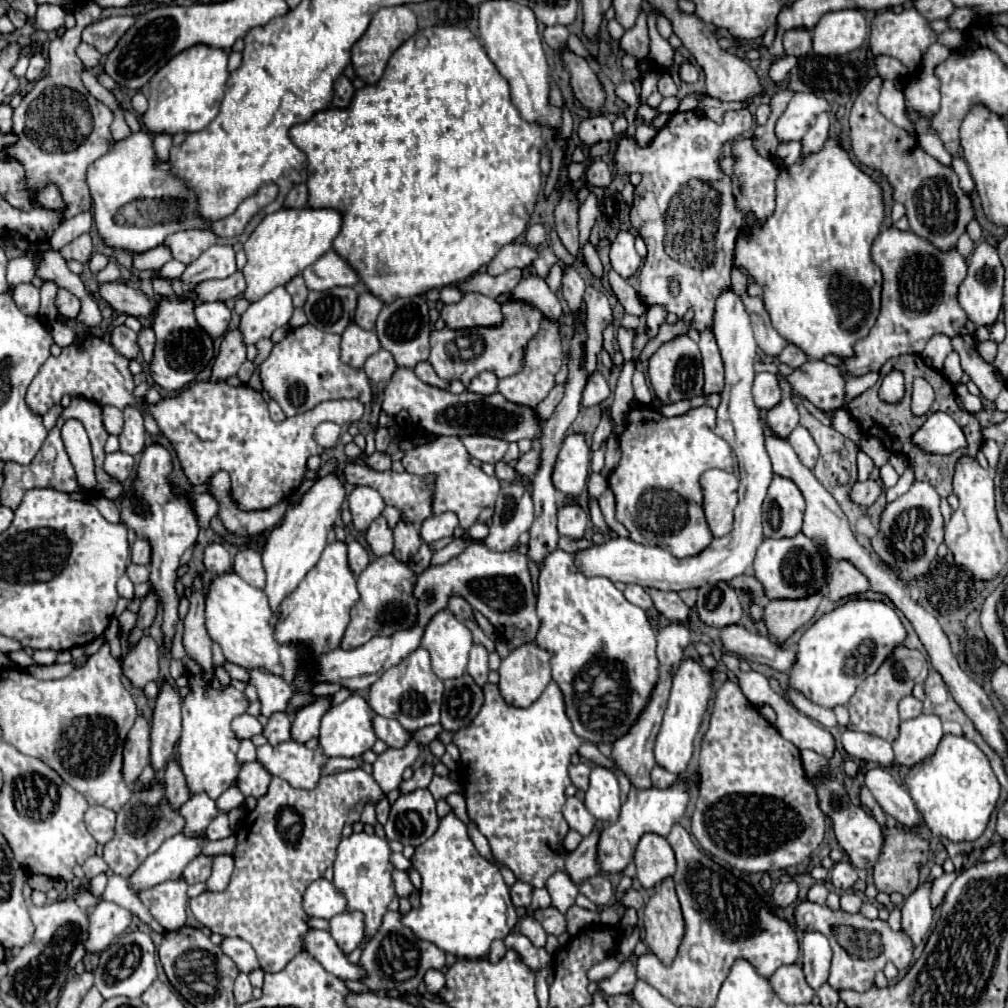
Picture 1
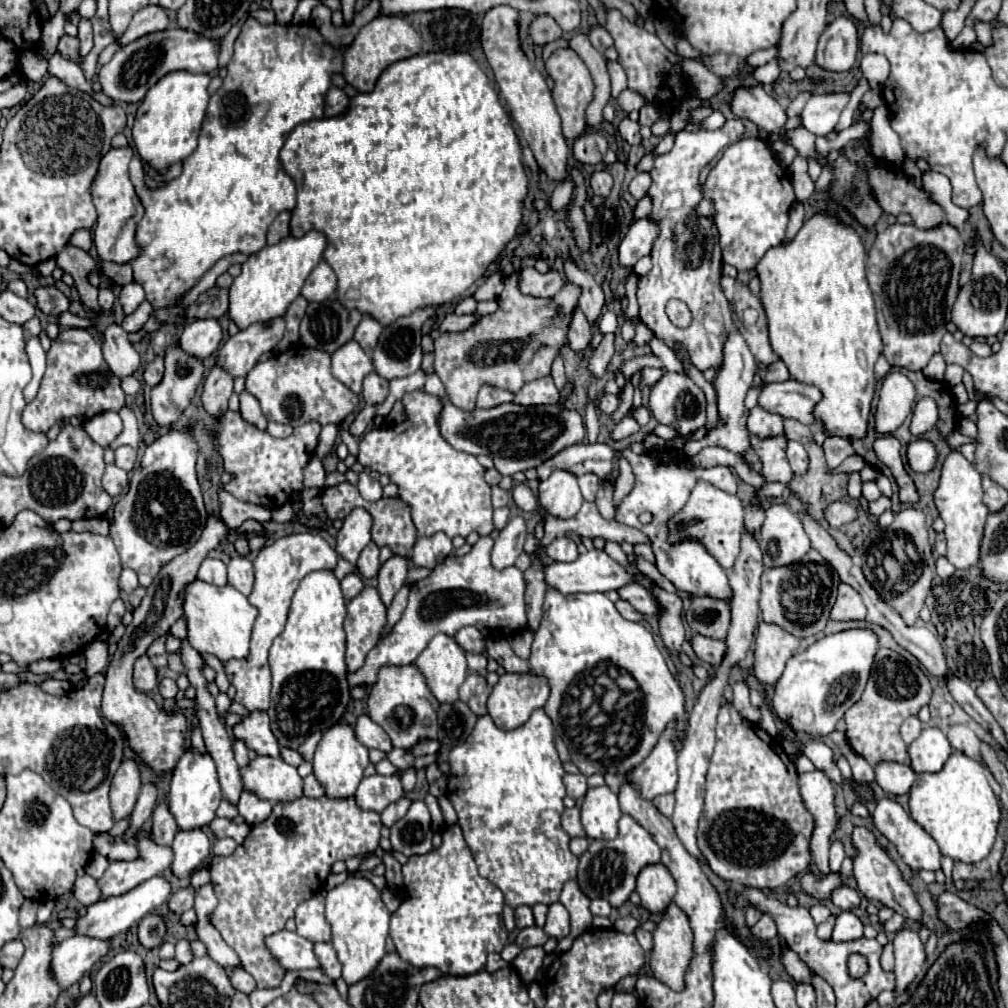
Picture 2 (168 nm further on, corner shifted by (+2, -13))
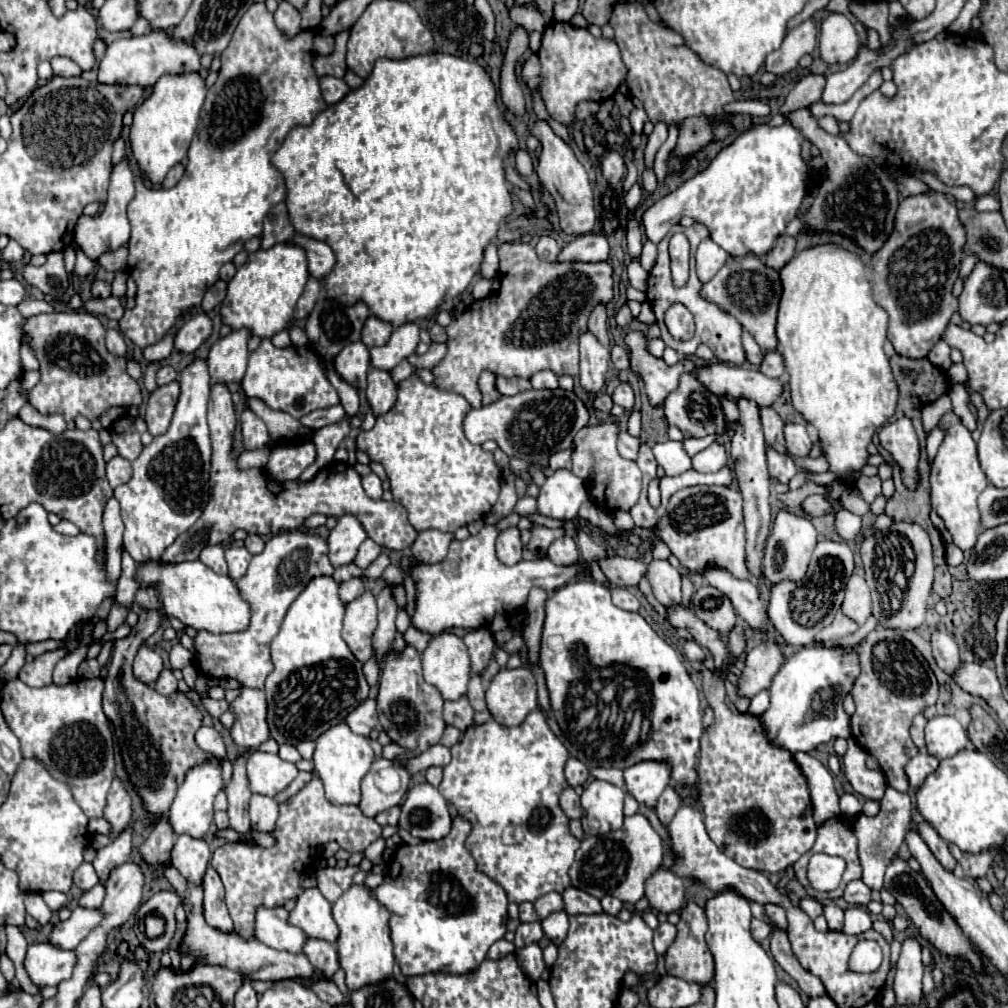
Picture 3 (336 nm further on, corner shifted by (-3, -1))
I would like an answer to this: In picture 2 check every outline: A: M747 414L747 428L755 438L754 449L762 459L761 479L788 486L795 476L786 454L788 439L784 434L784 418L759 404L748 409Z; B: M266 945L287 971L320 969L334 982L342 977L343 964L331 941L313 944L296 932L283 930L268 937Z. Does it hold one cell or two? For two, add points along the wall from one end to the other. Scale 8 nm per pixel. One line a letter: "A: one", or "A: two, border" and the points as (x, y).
A: two, border (783, 434), (769, 436), (755, 439)
B: two, border (314, 944), (313, 950), (322, 969)

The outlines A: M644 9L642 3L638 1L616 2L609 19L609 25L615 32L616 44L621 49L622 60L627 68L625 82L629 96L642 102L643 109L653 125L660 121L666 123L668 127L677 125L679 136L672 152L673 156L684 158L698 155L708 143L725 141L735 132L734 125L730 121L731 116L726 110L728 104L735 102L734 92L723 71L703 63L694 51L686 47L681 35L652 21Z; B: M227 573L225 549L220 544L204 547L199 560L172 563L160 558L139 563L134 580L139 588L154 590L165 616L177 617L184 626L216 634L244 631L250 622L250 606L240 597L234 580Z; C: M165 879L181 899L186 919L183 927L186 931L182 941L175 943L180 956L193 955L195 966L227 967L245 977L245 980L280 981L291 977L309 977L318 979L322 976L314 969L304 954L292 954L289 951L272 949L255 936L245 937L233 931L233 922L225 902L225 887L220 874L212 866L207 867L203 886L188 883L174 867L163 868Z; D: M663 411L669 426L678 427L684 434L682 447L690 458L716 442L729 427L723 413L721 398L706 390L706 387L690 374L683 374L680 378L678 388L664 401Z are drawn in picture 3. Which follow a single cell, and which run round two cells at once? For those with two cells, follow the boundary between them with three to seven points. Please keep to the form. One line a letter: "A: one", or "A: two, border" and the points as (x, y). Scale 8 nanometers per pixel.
A: two, border (678, 128), (687, 118), (701, 115), (708, 122), (712, 140)
B: two, border (198, 560), (216, 573), (226, 574)
C: two, border (202, 887), (201, 899), (205, 920), (216, 928), (232, 931)
D: two, border (718, 436), (712, 433), (703, 437), (685, 438)

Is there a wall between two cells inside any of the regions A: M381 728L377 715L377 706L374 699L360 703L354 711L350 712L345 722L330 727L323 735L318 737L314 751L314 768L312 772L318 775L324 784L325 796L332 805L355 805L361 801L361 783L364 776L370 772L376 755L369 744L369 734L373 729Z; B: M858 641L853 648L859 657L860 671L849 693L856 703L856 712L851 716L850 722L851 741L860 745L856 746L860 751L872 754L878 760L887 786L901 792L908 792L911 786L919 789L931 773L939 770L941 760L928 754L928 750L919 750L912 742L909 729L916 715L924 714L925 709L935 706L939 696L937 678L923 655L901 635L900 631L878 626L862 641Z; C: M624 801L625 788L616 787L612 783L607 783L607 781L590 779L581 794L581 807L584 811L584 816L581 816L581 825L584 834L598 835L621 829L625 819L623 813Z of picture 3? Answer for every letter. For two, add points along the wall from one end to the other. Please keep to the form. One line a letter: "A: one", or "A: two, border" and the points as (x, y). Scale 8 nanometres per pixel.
A: two, border (345, 722), (353, 732), (367, 737)
B: two, border (919, 750), (904, 767), (910, 786)
C: one

